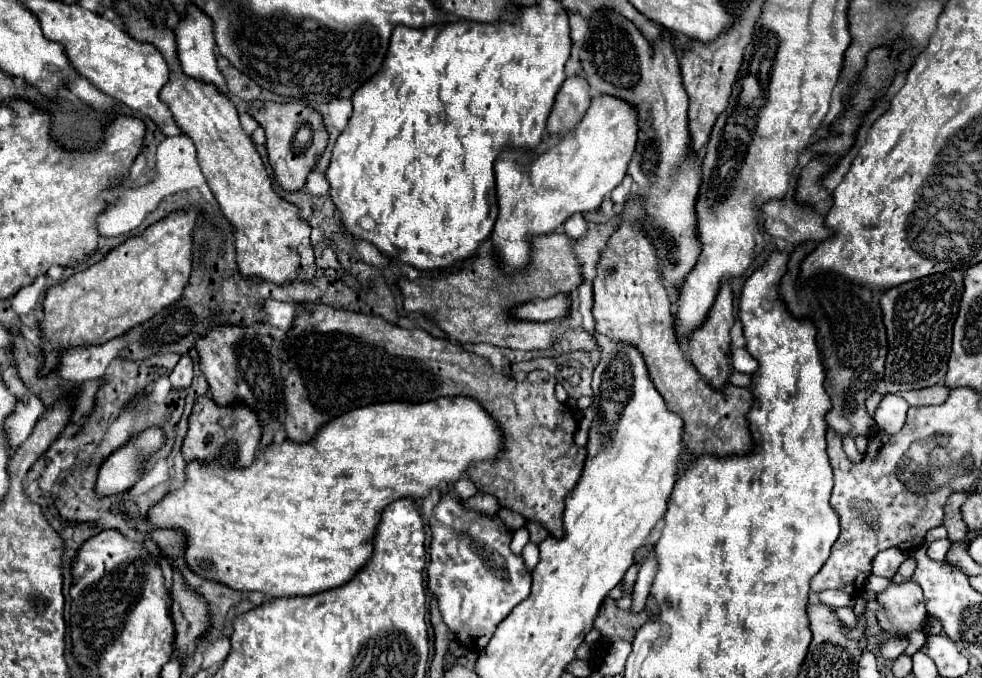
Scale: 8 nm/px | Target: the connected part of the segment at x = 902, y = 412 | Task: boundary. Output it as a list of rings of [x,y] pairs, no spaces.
[[[885,394],[885,398],[881,400],[881,404],[877,406],[877,410],[873,414],[873,420],[877,422],[879,430],[883,430],[885,434],[895,434],[895,432],[899,432],[899,428],[903,428],[907,410],[909,410],[909,406],[901,396]]]

